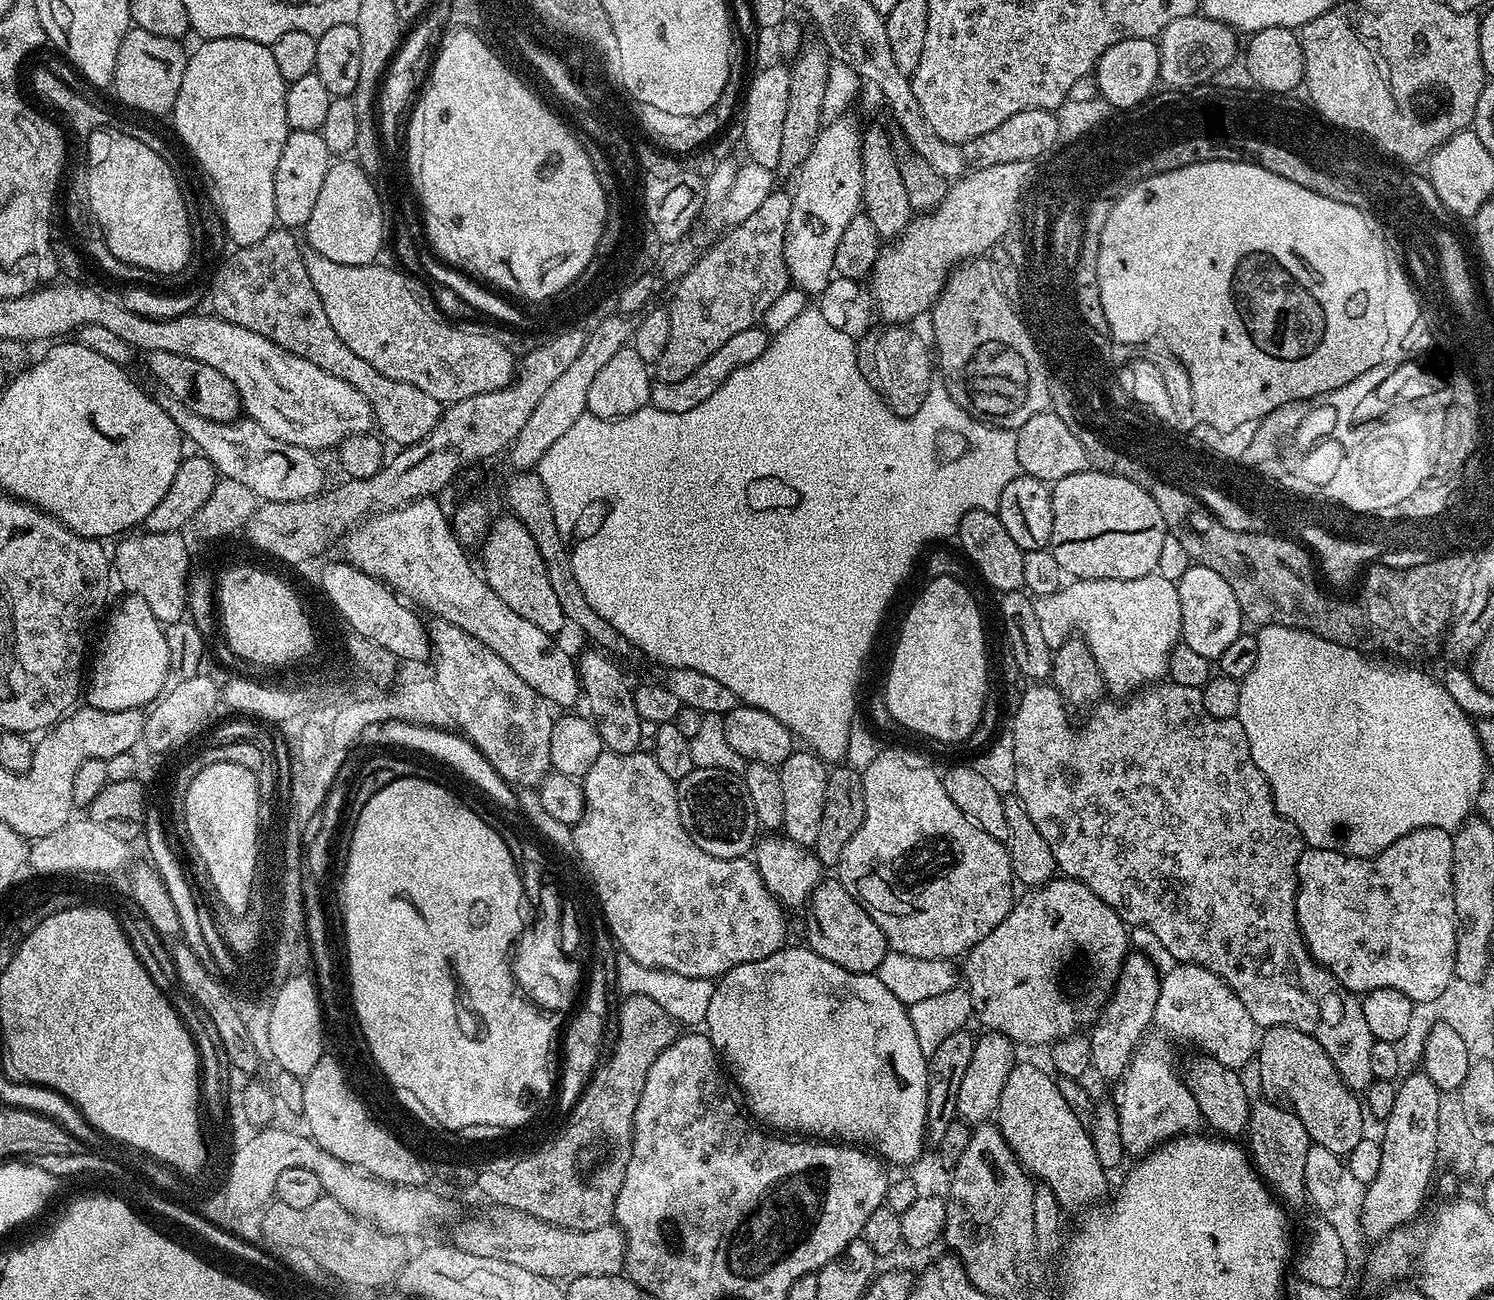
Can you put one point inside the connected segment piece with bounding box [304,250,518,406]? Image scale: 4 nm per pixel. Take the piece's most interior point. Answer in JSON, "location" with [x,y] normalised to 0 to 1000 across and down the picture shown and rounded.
{"location":[258,243]}

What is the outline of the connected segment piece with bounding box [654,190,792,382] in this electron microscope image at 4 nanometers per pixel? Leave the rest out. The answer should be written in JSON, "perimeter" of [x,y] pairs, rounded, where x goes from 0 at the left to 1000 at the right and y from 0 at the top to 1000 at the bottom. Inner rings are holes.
{"perimeter":[[[518,146],[502,168],[496,172],[487,176],[485,182],[477,191],[468,195],[466,204],[459,212],[452,216],[450,232],[446,234],[448,245],[448,260],[446,263],[446,269],[443,269],[443,275],[438,281],[438,289],[442,294],[454,294],[461,290],[467,282],[475,275],[482,266],[485,265],[491,257],[497,257],[497,254],[507,252],[511,239],[529,220],[527,206],[525,203],[525,178],[529,168],[529,150],[527,147]]]}

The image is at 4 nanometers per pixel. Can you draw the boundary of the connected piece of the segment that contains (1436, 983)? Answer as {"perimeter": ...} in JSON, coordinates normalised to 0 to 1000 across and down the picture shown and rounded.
{"perimeter":[[[950,637],[928,651],[921,658],[902,658],[893,654],[873,652],[867,664],[867,705],[870,717],[873,720],[873,726],[876,732],[884,741],[902,763],[912,765],[917,762],[932,760],[938,762],[941,768],[945,769],[946,773],[956,772],[963,770],[968,758],[973,756],[973,725],[975,724],[975,710],[973,709],[973,648],[973,641],[968,637]]]}

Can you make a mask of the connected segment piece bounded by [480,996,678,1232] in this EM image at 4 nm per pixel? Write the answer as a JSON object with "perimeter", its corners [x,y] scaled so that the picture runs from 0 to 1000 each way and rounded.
{"perimeter":[[[418,766],[416,770],[415,779],[413,782],[412,779],[411,782],[412,804],[397,825],[396,830],[388,841],[388,846],[380,856],[373,875],[366,885],[361,886],[361,888],[351,892],[333,893],[329,898],[327,898],[321,905],[321,912],[323,912],[325,916],[324,922],[345,927],[347,931],[379,946],[397,948],[410,938],[410,932],[412,927],[414,915],[416,912],[416,906],[419,903],[419,897],[423,887],[424,854],[427,854],[427,845],[430,845],[432,826],[435,820],[438,820],[438,814],[440,814],[440,811],[443,811],[446,805],[451,802],[454,796],[452,785],[437,768],[432,766]]]}

